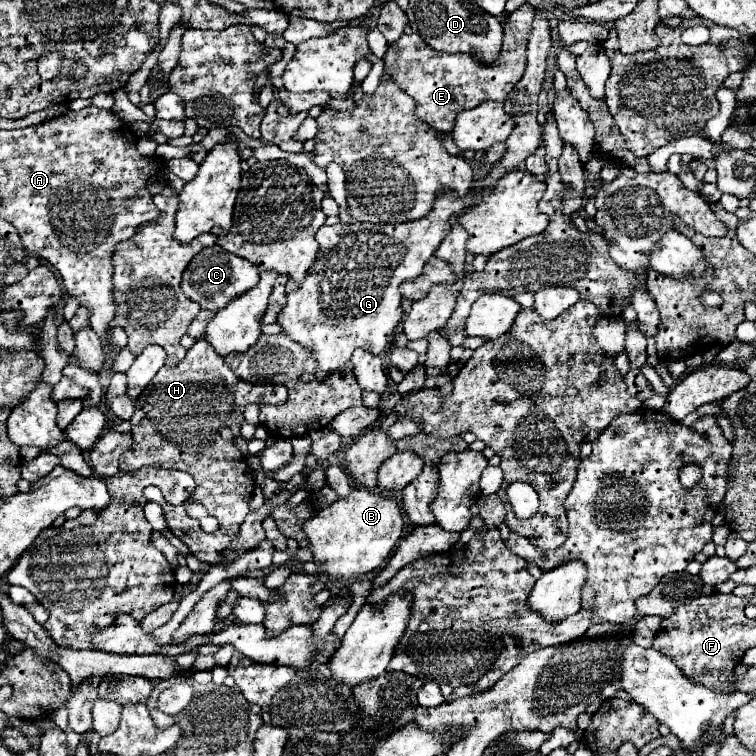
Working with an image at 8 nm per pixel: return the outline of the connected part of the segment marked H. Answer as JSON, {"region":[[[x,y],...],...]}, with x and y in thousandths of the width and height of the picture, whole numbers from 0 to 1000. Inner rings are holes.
{"region":[[[262,450],[246,468],[246,474],[233,481],[233,484],[214,484],[209,489],[209,495],[201,500],[201,505],[196,508],[196,513],[190,513],[190,519],[180,526],[180,542],[177,550],[172,553],[175,561],[175,593],[172,601],[169,595],[164,598],[164,603],[159,603],[157,622],[160,624],[171,624],[183,622],[190,616],[209,616],[209,619],[233,619],[249,624],[257,638],[259,638],[259,648],[245,667],[229,669],[221,665],[216,655],[213,655],[213,669],[217,676],[220,693],[225,696],[228,706],[235,709],[254,730],[262,741],[275,743],[275,746],[286,746],[294,743],[296,730],[302,730],[304,725],[310,725],[304,717],[312,714],[315,704],[317,704],[317,693],[323,690],[325,680],[331,677],[328,664],[333,659],[333,651],[339,646],[339,635],[336,635],[336,622],[328,616],[328,611],[323,611],[323,601],[317,598],[315,590],[310,590],[310,579],[317,574],[317,566],[323,561],[323,540],[328,534],[376,534],[381,529],[381,516],[373,508],[331,508],[320,500],[315,500],[296,479],[294,471],[286,471],[286,466],[280,466],[280,460],[275,460],[272,450]],[[250,664],[262,664],[270,667],[275,680],[283,683],[291,693],[291,698],[280,706],[270,704],[265,698],[262,688],[254,688],[247,680],[247,669]]]}

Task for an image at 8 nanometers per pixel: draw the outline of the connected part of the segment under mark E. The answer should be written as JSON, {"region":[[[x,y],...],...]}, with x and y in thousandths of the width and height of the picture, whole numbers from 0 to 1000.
{"region":[[[690,5],[667,26],[667,63],[661,79],[651,90],[635,90],[624,74],[590,71],[561,61],[553,45],[532,45],[529,53],[516,58],[508,85],[519,95],[519,106],[534,116],[550,132],[550,151],[579,175],[598,175],[606,148],[627,143],[643,132],[667,132],[672,122],[685,111],[696,90],[696,58],[704,42],[706,11]]]}

